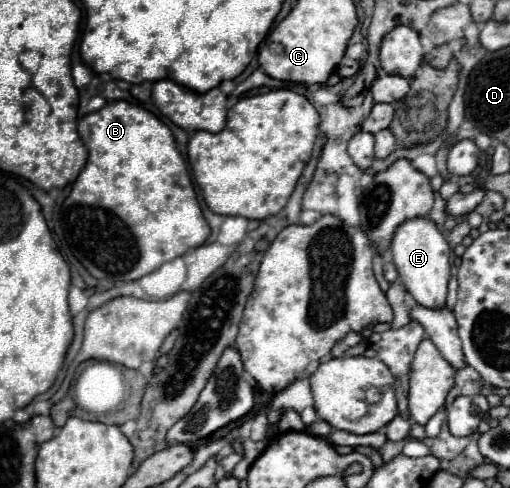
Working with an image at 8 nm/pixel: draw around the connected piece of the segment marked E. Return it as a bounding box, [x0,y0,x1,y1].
[390,216,450,308]

